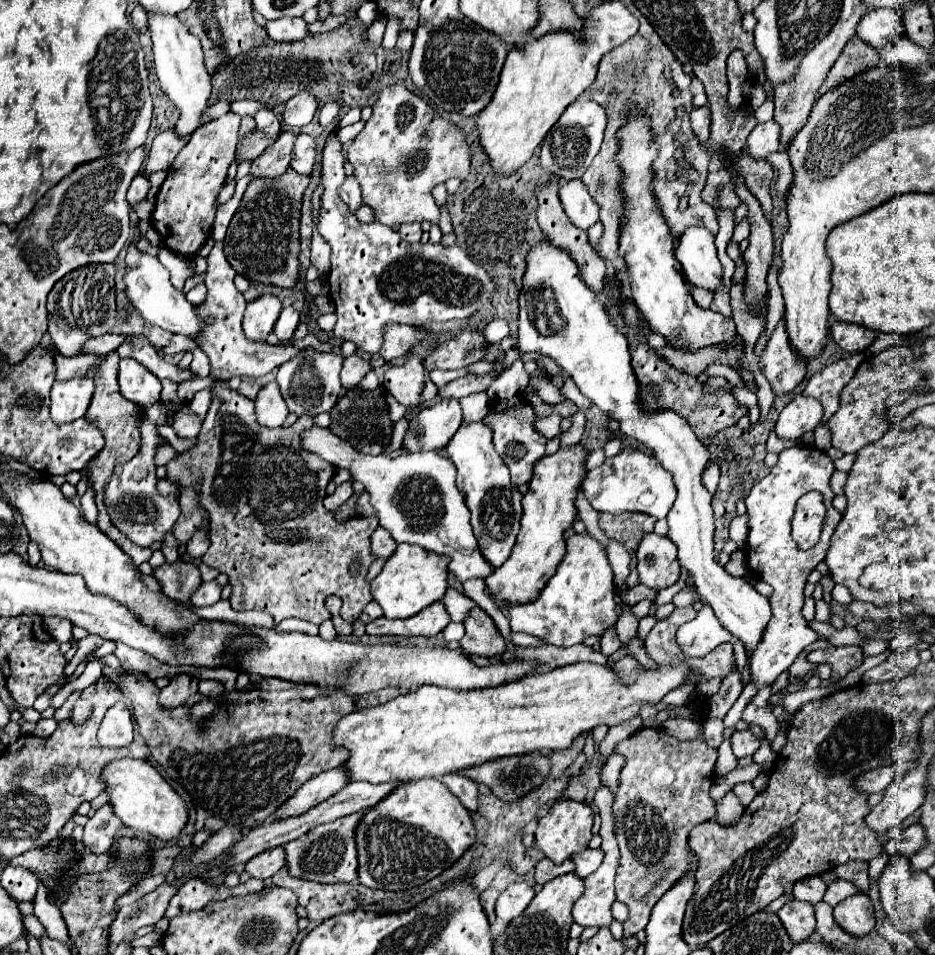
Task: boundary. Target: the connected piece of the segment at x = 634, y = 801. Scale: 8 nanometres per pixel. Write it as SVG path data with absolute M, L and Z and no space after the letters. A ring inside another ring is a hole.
M641 729L617 743L615 751L625 755L625 767L621 769L619 791L613 803L615 837L621 849L615 889L617 901L625 903L631 911L623 923L623 935L631 937L631 933L645 929L657 899L693 867L685 845L689 831L697 823L713 819L715 803L709 789L713 785L717 749L709 747L703 737L679 741L663 729ZM655 871L661 871L661 883L645 899L633 899L633 883L641 875L653 875Z

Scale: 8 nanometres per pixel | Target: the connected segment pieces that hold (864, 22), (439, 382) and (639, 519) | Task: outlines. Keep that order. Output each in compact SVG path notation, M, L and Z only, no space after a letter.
M873 9L863 15L857 25L857 35L875 49L881 49L899 35L901 27L903 23L895 9Z
M435 369L429 373L431 381L435 381L435 385L441 389L445 383L443 381L453 381L453 379L459 379L463 375L469 375L465 369L457 369L457 371L441 371L441 369Z
M599 513L599 527L609 537L619 541L631 557L635 557L635 551L639 547L639 541L645 533L651 533L655 525L655 519L651 515L643 513L621 513L621 515L609 515Z

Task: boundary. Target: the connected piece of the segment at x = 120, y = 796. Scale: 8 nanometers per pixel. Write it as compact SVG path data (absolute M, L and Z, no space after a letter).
M119 759L109 763L103 771L103 781L107 783L109 801L113 805L115 815L123 821L123 825L133 831L147 833L161 841L177 839L185 829L189 819L187 801L171 787L171 783L159 775L159 771L143 759Z

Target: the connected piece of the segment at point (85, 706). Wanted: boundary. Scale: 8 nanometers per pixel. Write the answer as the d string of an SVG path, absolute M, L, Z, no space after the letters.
M79 699L79 701L75 703L75 707L73 707L71 719L73 719L75 723L83 723L83 721L85 721L89 715L91 715L91 703L89 703L89 701Z

